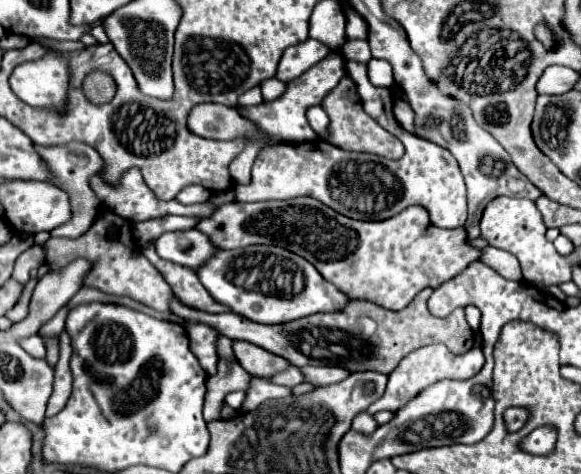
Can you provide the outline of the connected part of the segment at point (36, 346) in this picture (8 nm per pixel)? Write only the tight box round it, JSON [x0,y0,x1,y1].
[20,334,42,358]

